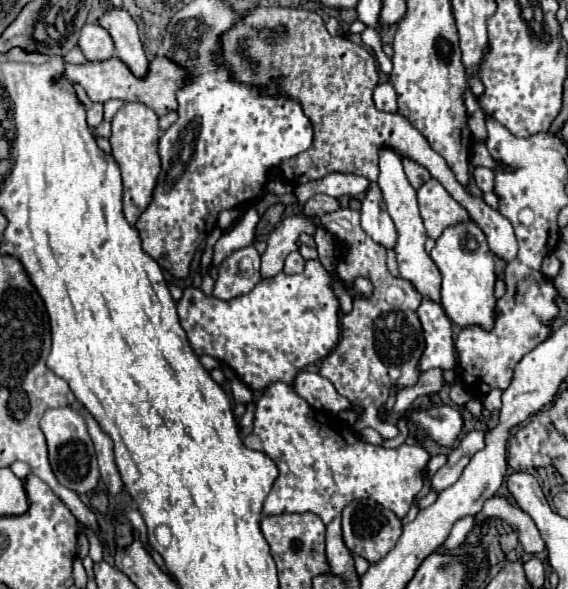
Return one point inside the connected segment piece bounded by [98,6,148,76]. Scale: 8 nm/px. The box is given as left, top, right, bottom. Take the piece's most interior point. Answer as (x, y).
(116, 20)

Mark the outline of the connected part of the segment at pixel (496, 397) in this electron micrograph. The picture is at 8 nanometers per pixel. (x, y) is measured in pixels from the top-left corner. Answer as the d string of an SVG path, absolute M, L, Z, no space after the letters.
M490 390L490 392L486 394L486 398L484 398L482 406L484 406L486 410L490 410L490 412L498 412L498 410L500 410L500 406L502 406L500 396L502 396L502 392L500 392L500 390Z

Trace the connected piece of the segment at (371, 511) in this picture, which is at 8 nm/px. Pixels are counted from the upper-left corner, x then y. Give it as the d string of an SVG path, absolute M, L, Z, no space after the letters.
M354 500L350 502L344 512L342 512L342 534L344 534L344 544L350 552L362 556L366 562L374 564L382 560L398 542L402 534L402 520L392 512L380 506L374 500Z

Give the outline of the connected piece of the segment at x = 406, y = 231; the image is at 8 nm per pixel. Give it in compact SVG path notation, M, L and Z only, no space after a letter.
M384 148L380 152L378 186L382 190L388 214L392 216L392 220L396 224L396 230L398 230L398 242L396 242L394 250L396 250L396 258L398 258L400 276L410 280L422 296L426 296L434 302L440 302L440 270L438 270L438 266L434 266L434 260L430 258L430 254L424 250L424 242L428 240L428 236L426 236L426 228L422 224L422 216L418 212L416 190L406 180L406 174L402 170L402 158L394 150Z

